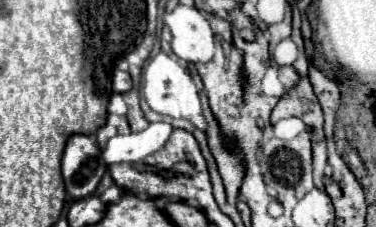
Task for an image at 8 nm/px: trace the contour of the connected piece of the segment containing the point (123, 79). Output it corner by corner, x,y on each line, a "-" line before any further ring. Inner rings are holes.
117,70
113,74
113,92
123,94
123,92
129,92
129,88
131,88
131,76
129,76
129,72

